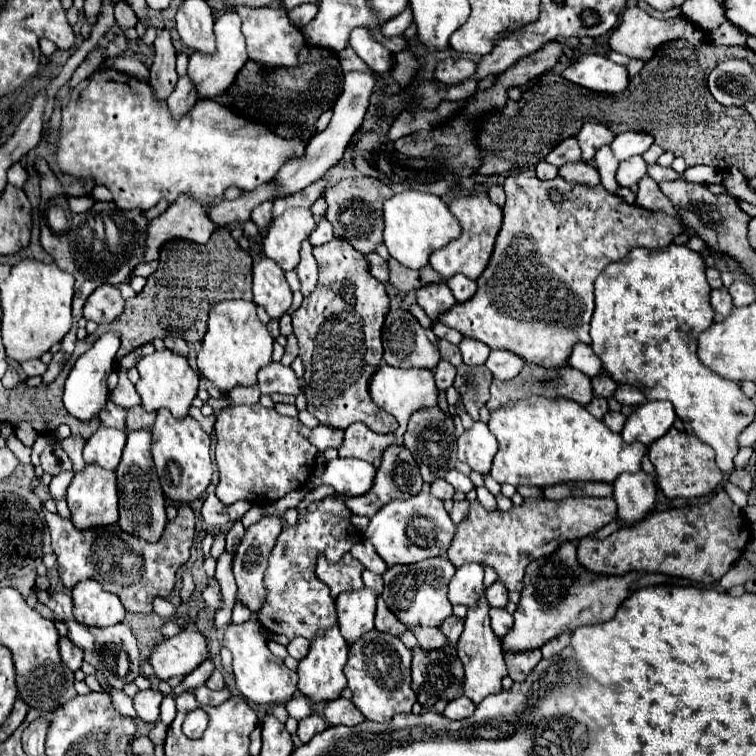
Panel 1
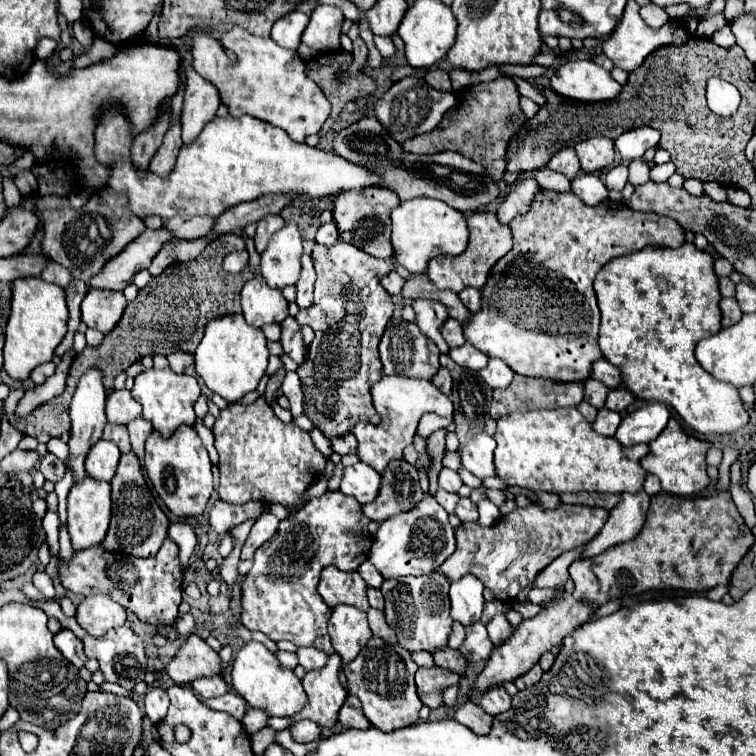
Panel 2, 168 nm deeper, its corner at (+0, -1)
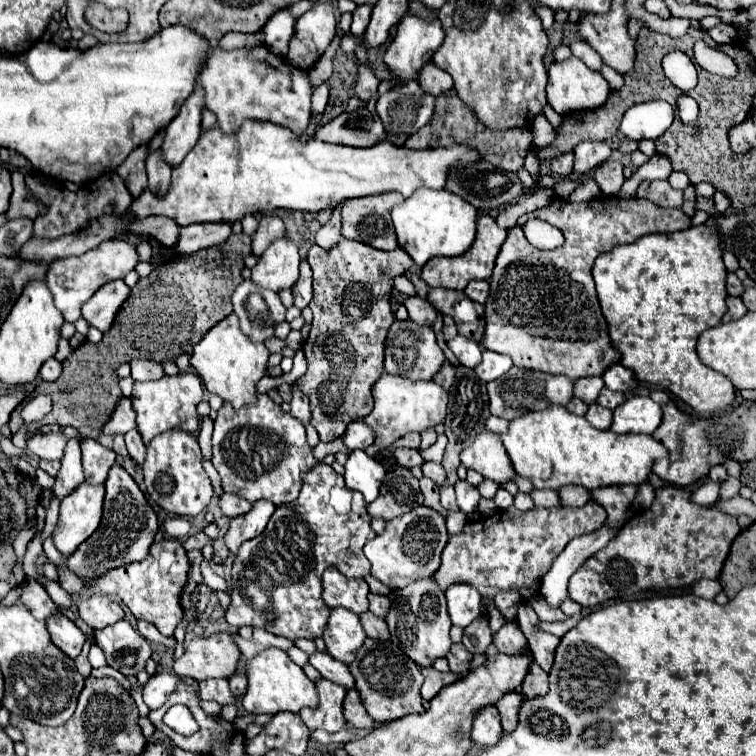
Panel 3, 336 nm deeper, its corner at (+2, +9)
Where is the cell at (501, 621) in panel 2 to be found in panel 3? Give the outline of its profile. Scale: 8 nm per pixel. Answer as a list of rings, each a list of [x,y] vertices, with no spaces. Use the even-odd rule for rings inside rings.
[[[506,621],[502,629],[494,635],[494,645],[506,655],[528,655],[528,641],[518,625]]]

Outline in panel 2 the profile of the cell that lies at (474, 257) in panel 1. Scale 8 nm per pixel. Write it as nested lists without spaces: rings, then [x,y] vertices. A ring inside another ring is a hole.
[[[474,211],[466,217],[468,229],[470,229],[470,241],[464,253],[460,255],[438,255],[428,263],[428,277],[432,283],[436,283],[438,289],[450,289],[450,291],[462,291],[464,287],[484,287],[486,277],[494,263],[504,257],[512,247],[512,233],[508,225],[502,225],[492,211]]]

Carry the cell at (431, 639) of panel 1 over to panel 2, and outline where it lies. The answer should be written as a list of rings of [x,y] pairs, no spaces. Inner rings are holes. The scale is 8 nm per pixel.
[[[440,647],[440,651],[434,651],[432,657],[434,657],[434,663],[438,663],[440,667],[446,667],[458,675],[462,675],[466,669],[466,661],[464,661],[462,653],[454,651],[450,647]]]

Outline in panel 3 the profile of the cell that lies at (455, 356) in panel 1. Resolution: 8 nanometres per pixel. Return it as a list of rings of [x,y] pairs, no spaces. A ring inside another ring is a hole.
[[[410,297],[406,303],[406,309],[408,309],[408,315],[410,315],[410,321],[418,323],[418,325],[432,325],[434,319],[436,319],[436,309],[420,299],[420,297]]]

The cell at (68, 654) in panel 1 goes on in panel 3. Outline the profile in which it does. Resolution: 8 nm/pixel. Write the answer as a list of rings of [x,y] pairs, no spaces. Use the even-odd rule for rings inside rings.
[[[54,611],[46,619],[46,625],[48,625],[48,633],[52,637],[52,643],[62,653],[66,653],[70,659],[76,659],[80,655],[80,651],[82,651],[84,641],[86,641],[84,633],[66,615],[62,615],[60,611]]]

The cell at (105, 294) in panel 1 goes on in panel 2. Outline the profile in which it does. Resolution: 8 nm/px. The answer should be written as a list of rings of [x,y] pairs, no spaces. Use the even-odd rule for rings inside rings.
[[[90,289],[82,301],[82,321],[102,333],[112,331],[126,309],[126,299],[120,291]]]

